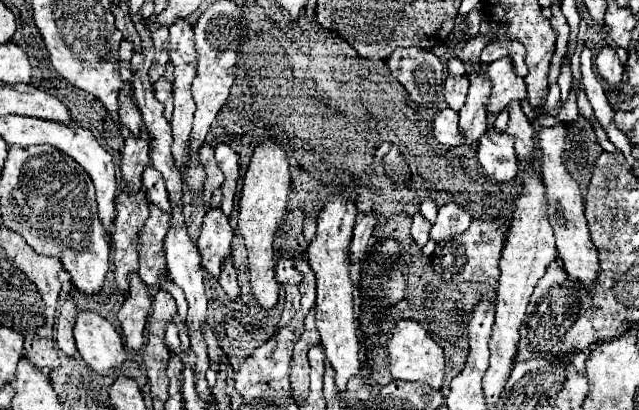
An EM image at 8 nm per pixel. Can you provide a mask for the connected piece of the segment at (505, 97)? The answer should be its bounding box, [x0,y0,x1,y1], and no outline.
[481,59,527,113]

